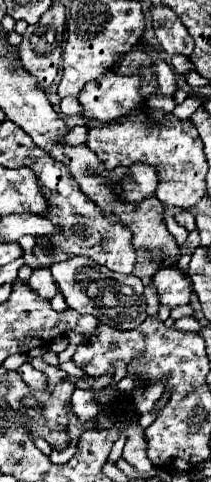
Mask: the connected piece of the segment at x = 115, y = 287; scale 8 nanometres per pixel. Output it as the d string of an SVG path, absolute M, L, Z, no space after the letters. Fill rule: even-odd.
M70 257L50 267L66 303L70 309L82 315L94 315L100 323L106 323L120 331L130 331L146 319L144 285L136 275L114 273L88 257Z

